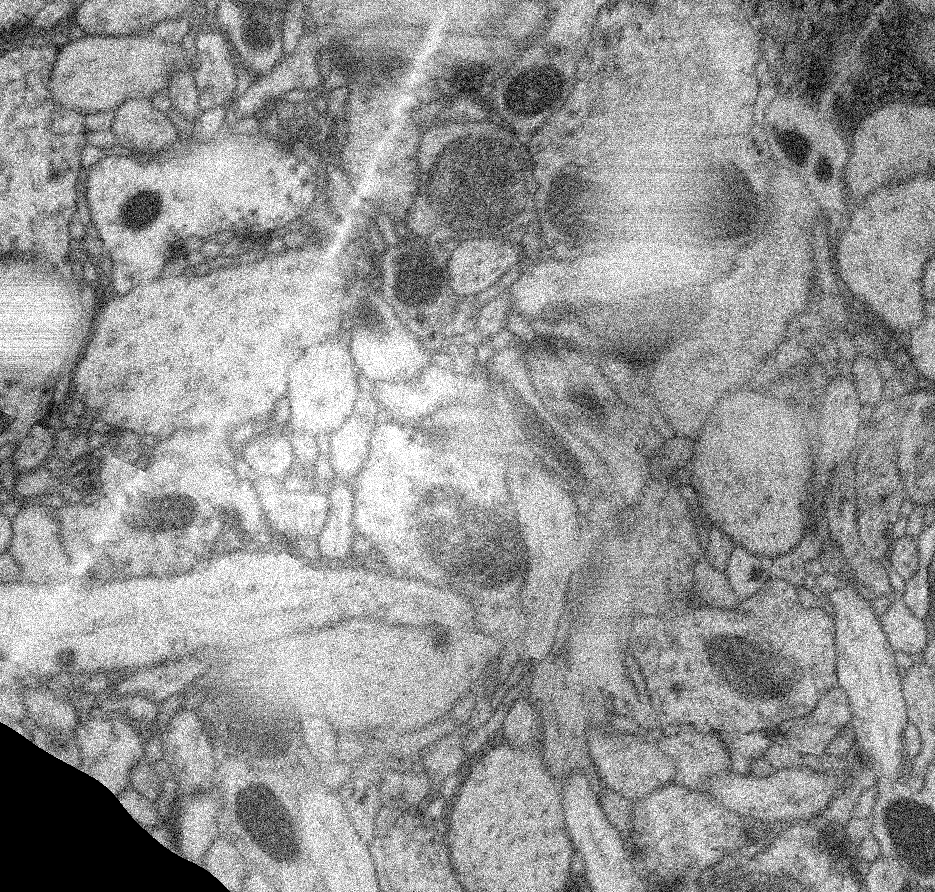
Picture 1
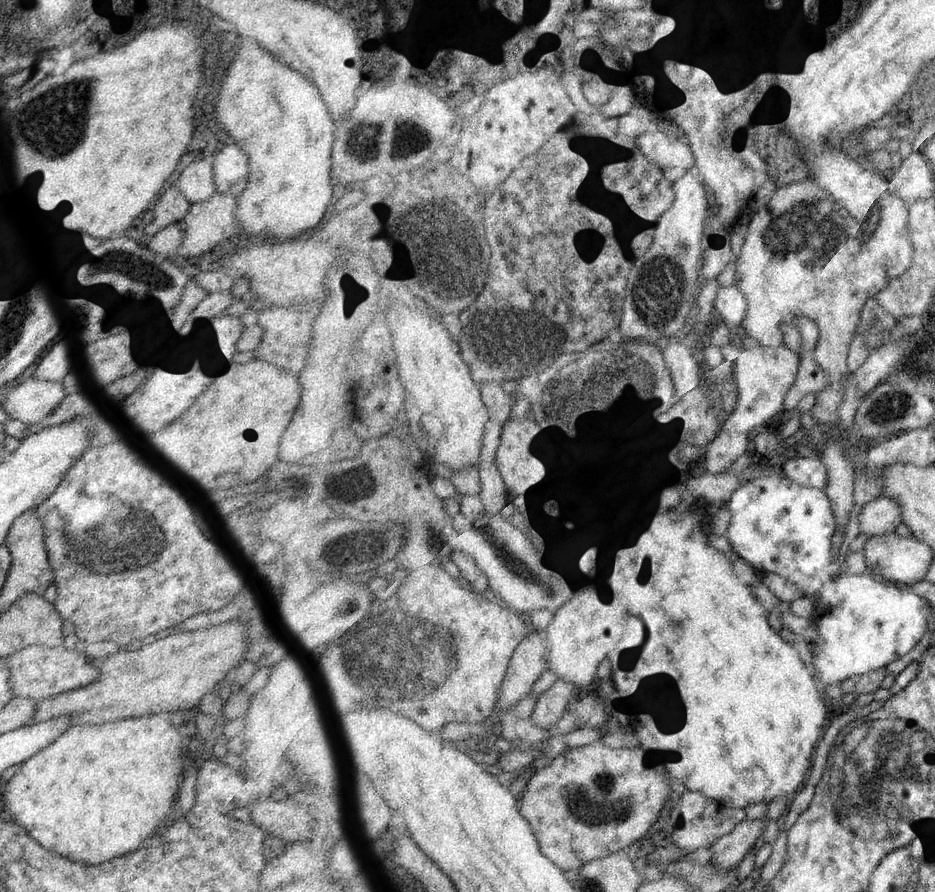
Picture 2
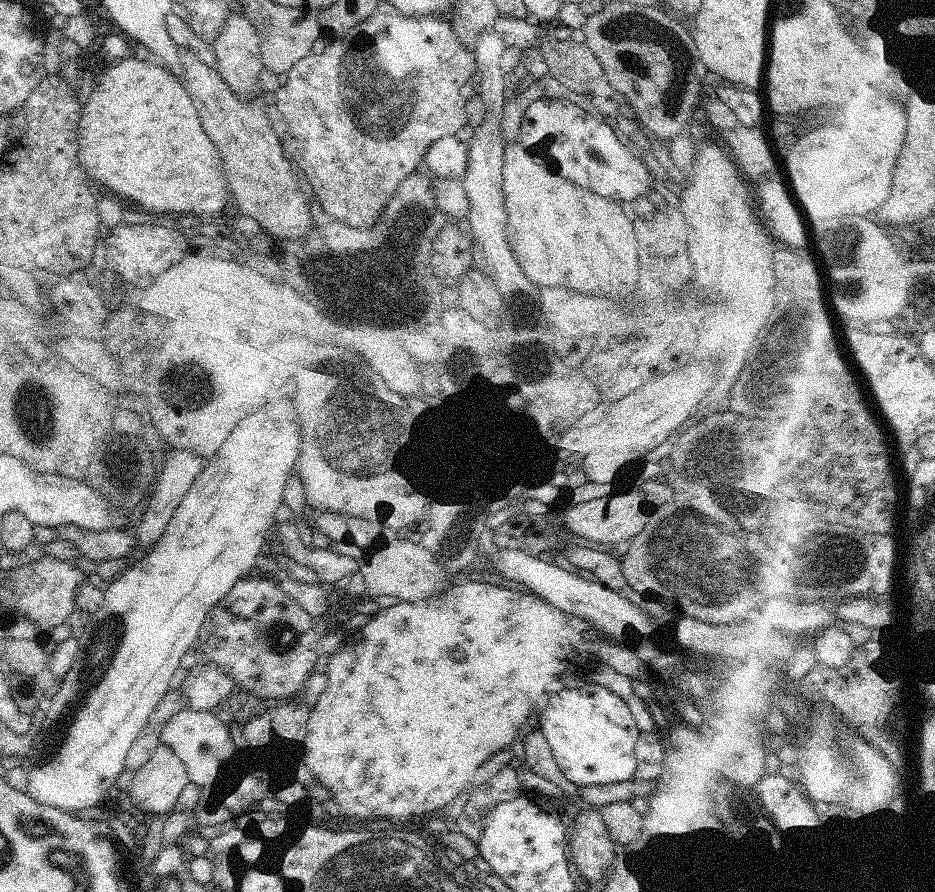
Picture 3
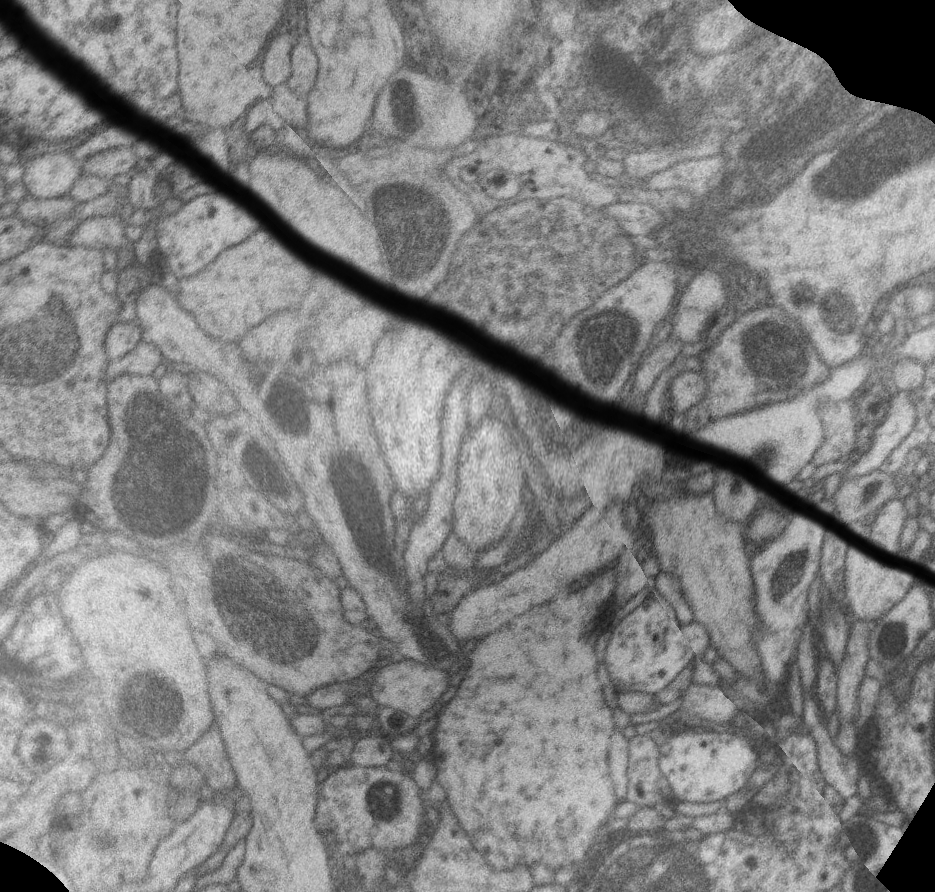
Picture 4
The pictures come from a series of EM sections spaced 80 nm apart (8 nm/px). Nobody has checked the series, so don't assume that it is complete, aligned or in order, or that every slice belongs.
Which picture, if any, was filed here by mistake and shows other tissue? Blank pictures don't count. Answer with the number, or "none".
none

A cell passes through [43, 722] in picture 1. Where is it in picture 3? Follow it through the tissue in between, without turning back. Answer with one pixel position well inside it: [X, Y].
[25, 657]

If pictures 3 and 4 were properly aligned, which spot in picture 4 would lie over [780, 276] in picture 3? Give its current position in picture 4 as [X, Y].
[353, 182]

